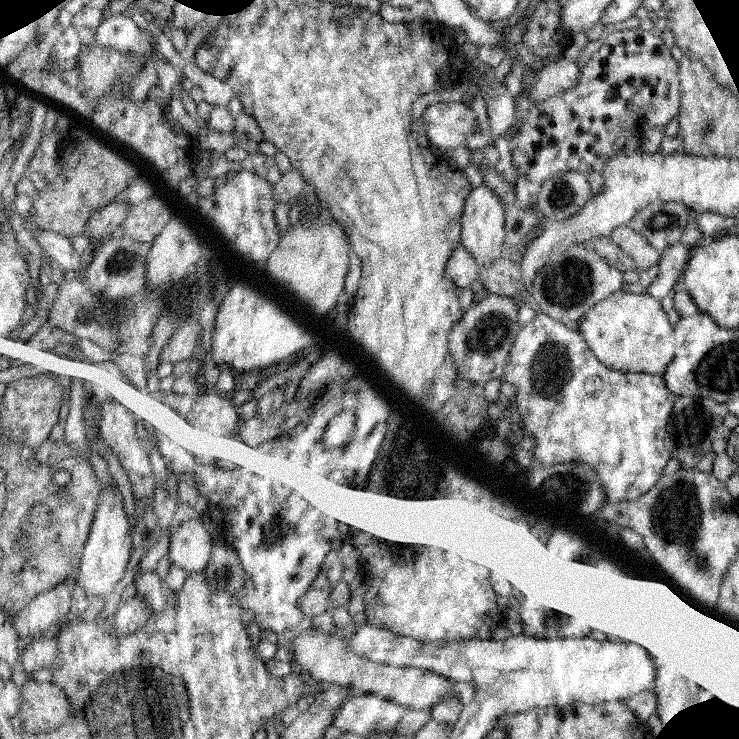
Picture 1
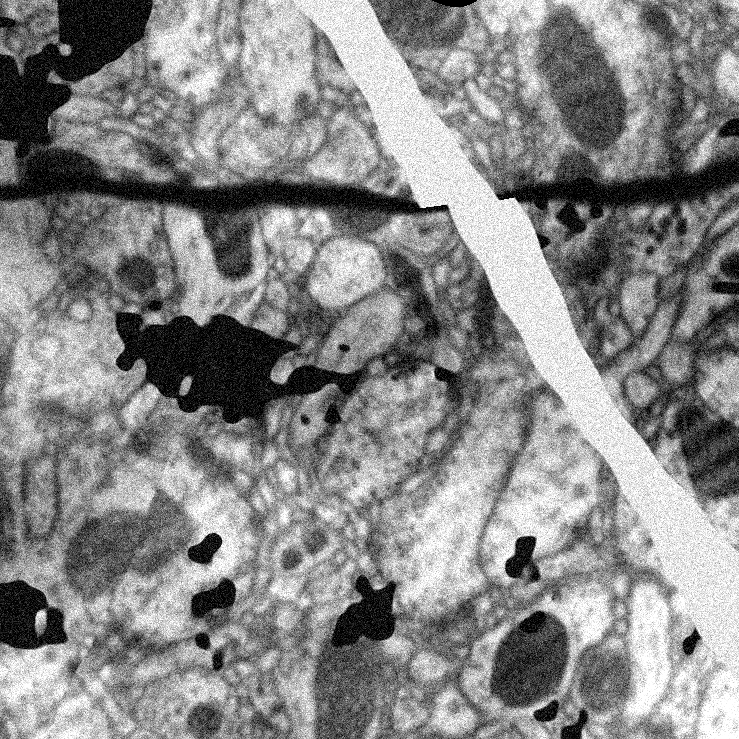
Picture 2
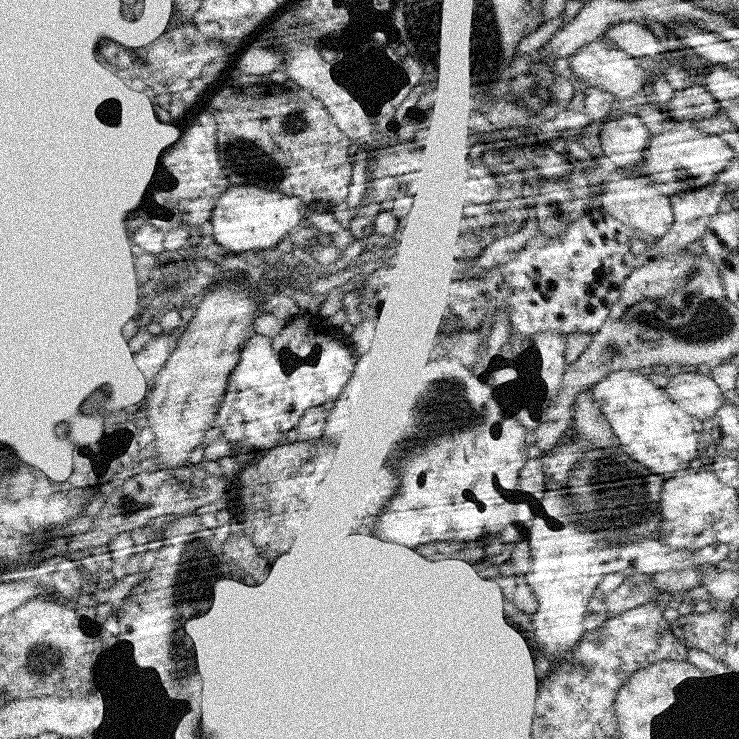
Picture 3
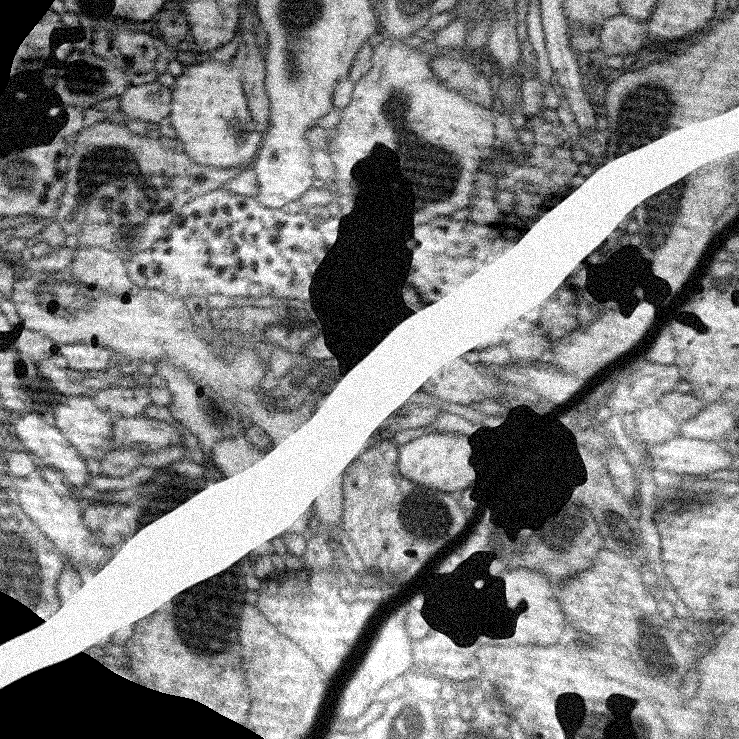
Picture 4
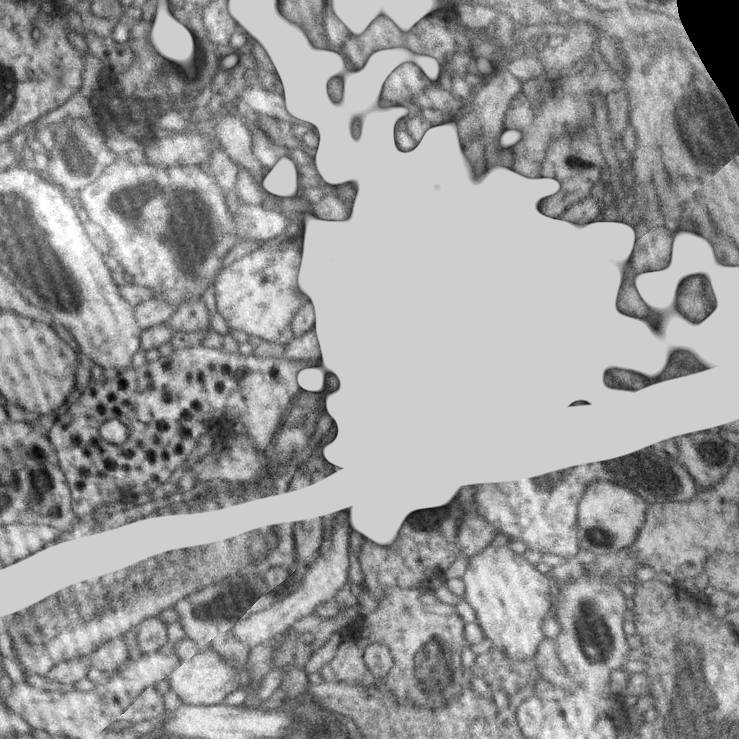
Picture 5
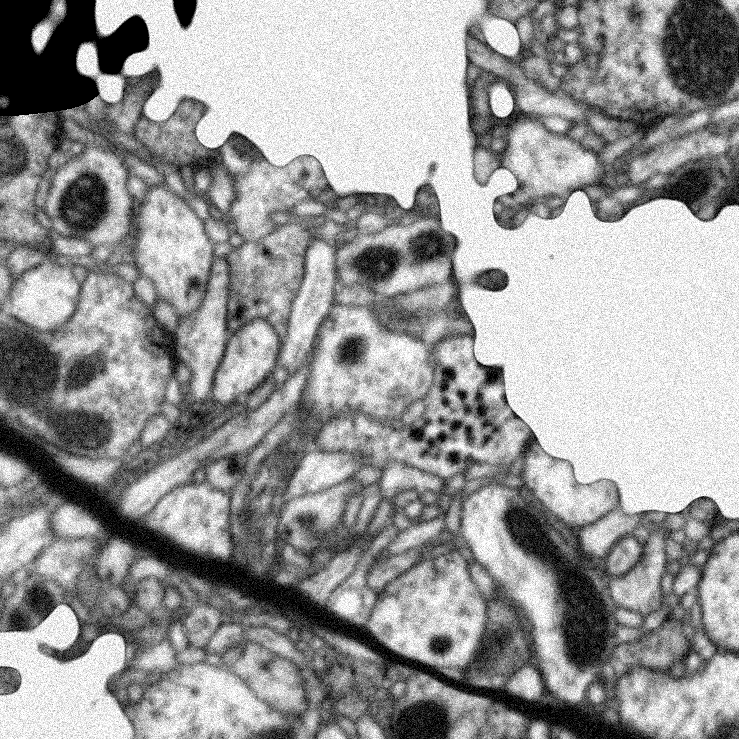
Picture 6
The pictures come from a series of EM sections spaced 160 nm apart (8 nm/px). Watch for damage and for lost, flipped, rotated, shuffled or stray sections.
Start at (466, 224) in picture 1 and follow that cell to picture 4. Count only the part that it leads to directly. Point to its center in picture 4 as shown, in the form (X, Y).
(314, 24)

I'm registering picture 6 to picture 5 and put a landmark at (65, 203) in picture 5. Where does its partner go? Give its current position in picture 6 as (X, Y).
(524, 650)

